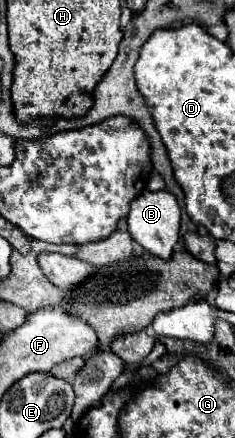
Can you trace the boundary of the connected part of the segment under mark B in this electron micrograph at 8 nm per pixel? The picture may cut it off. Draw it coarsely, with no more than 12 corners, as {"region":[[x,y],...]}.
{"region":[[145,190],[131,202],[135,242],[167,260],[181,210],[171,192]]}

